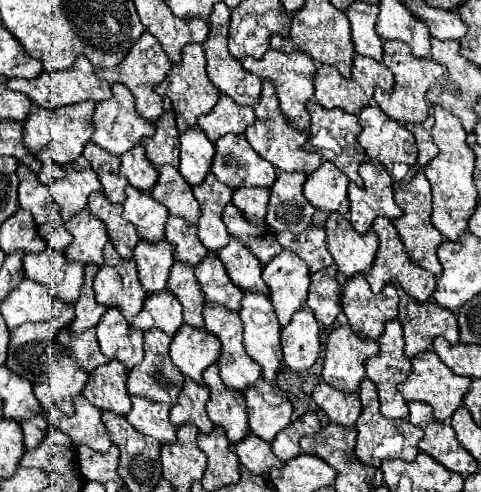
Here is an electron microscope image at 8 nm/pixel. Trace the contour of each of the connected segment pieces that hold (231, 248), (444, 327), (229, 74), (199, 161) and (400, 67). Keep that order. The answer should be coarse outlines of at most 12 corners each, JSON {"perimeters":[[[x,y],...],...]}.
{"perimeters":[[[234,236],[216,256],[242,292],[268,294],[262,264]],[[394,284],[408,358],[428,350],[436,336],[458,342],[452,310],[418,302]],[[230,8],[210,12],[208,78],[234,102],[258,104],[262,80],[228,52]],[[198,126],[180,134],[180,174],[200,184],[214,144]],[[384,40],[382,62],[394,72],[376,104],[400,124],[426,120],[426,92],[446,74],[408,44]]]}

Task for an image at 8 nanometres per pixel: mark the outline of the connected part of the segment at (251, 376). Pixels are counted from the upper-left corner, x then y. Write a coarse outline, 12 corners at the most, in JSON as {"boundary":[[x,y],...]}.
{"boundary":[[204,306],[206,330],[222,342],[218,368],[226,388],[244,390],[262,368],[244,352],[238,312]]}

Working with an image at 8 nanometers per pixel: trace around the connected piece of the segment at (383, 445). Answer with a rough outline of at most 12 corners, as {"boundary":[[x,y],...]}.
{"boundary":[[360,384],[356,456],[412,462],[422,432],[406,418],[380,414],[376,384]]}

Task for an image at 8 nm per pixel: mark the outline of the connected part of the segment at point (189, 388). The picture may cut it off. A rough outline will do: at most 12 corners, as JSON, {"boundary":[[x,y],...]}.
{"boundary":[[184,378],[170,422],[214,430],[206,416],[208,386]]}

